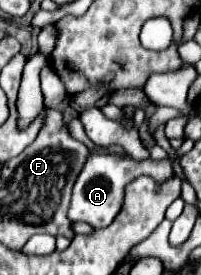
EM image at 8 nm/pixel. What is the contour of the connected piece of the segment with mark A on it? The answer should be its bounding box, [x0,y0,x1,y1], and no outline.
[70,155,174,229]

